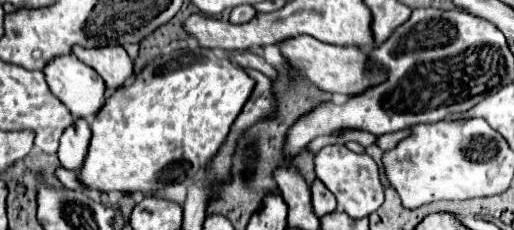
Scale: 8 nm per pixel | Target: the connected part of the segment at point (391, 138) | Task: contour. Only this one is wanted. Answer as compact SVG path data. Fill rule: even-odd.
M400 130L400 132L384 134L384 136L380 136L380 138L378 138L378 146L380 146L384 152L388 152L388 150L396 148L396 144L398 144L400 140L408 138L408 136L410 136L410 130Z

